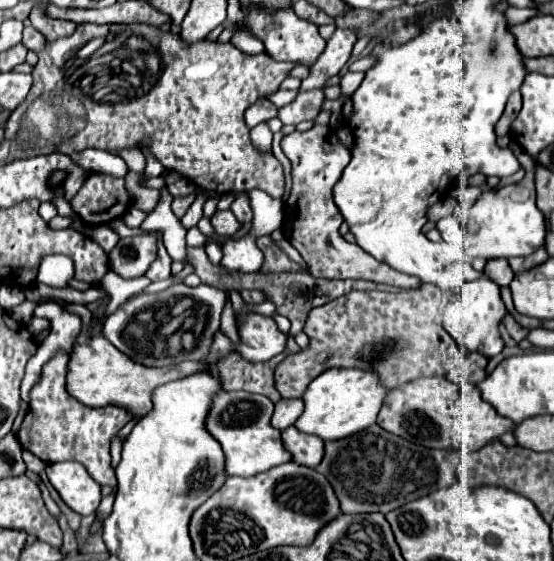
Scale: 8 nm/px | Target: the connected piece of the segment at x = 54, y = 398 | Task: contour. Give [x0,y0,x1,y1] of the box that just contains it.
[17,353,131,487]

